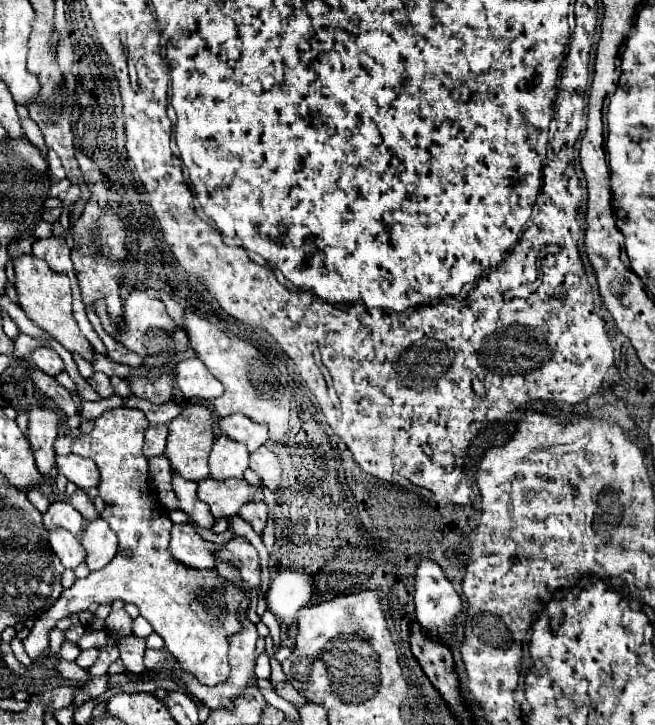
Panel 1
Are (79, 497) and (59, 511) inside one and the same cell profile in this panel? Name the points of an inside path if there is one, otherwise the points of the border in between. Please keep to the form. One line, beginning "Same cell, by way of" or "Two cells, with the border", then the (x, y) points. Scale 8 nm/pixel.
Two cells, with the border (67, 499), (69, 503), (76, 510), (78, 510), (78, 512), (80, 512), (80, 514), (85, 518), (86, 523)

